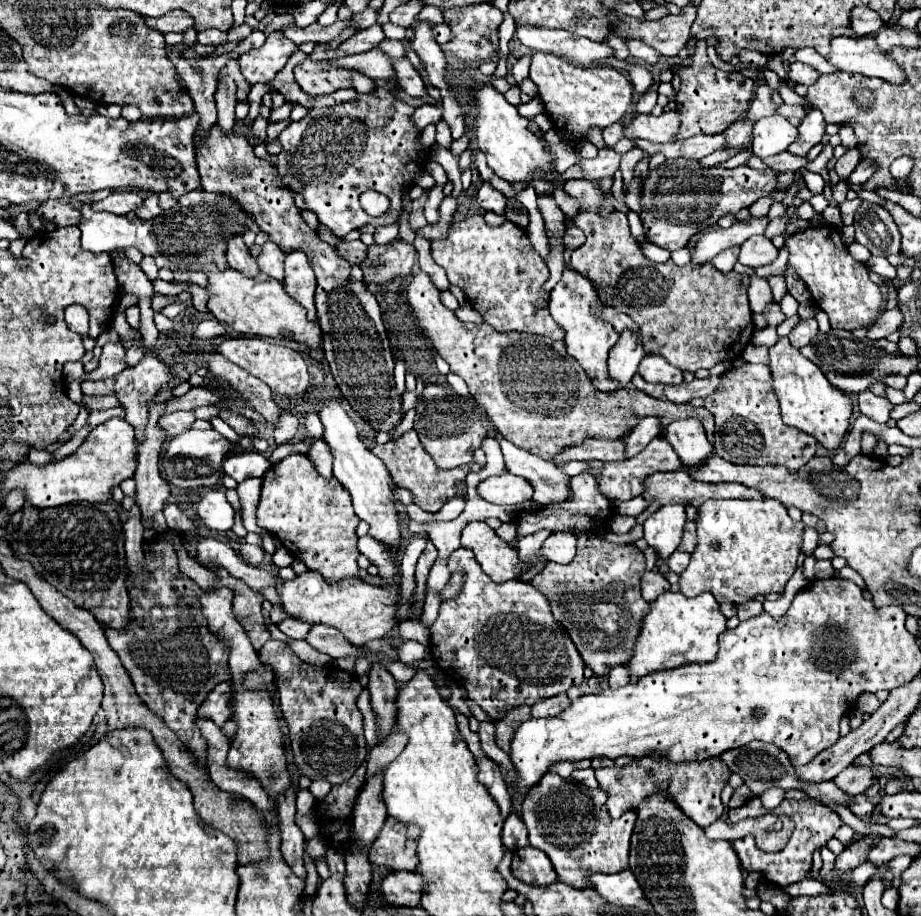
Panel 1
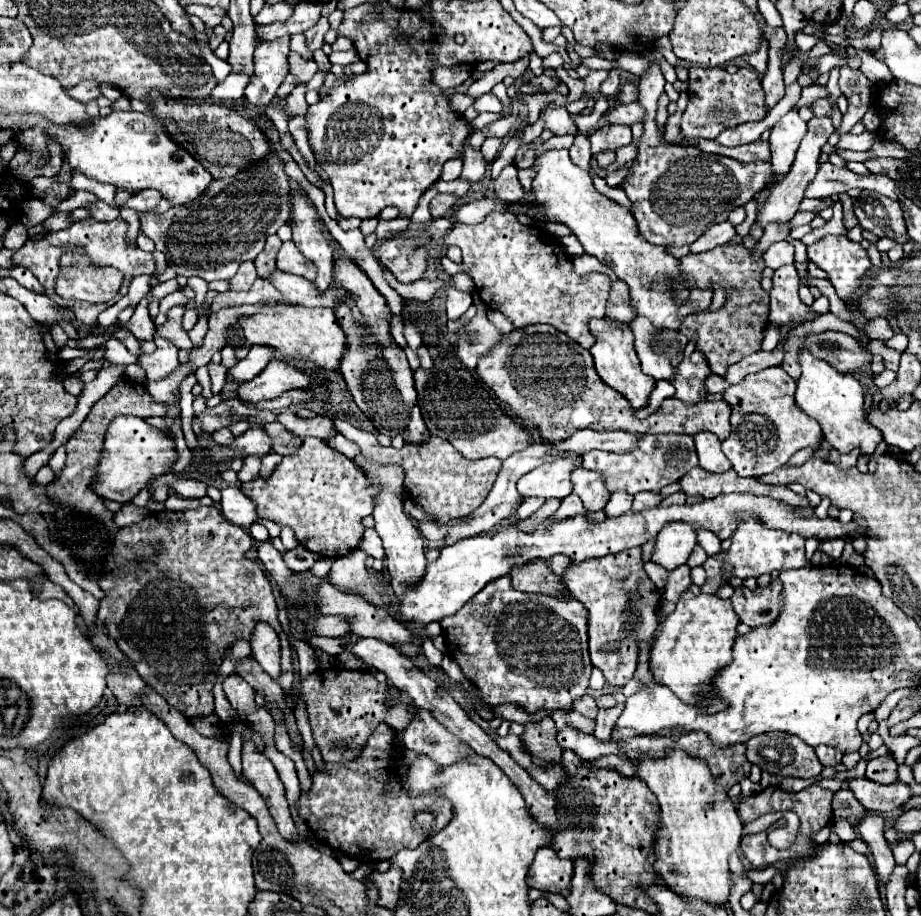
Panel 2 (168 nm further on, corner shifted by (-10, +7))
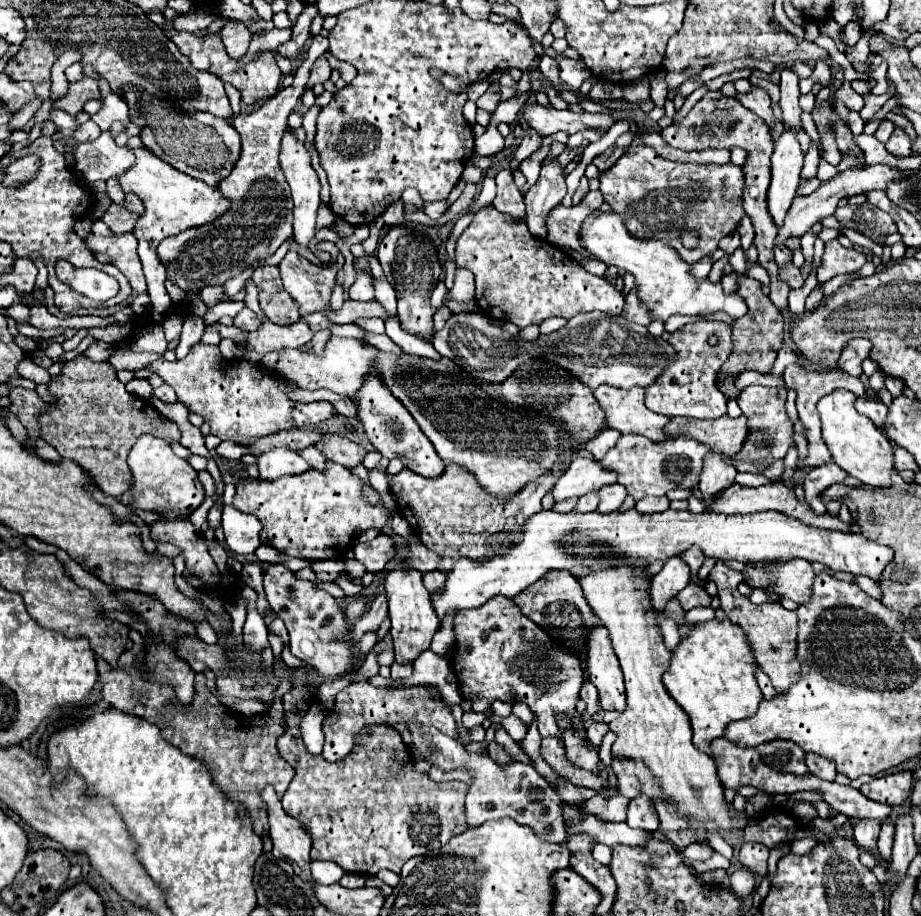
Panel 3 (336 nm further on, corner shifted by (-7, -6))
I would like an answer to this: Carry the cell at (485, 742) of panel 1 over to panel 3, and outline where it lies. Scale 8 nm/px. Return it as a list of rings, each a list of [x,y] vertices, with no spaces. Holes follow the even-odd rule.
[[[595,795],[593,799],[587,799],[581,807],[605,821],[625,821],[625,803],[629,803],[629,799],[623,795]]]

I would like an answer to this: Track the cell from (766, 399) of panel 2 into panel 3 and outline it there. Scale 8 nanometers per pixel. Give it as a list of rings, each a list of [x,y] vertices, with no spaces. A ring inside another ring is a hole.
[[[749,385],[741,391],[737,397],[737,403],[747,417],[749,435],[741,447],[741,451],[733,457],[739,463],[759,463],[759,465],[771,465],[775,461],[781,461],[785,453],[795,447],[793,441],[793,423],[785,411],[787,401],[787,389],[785,387],[763,387],[763,385]]]

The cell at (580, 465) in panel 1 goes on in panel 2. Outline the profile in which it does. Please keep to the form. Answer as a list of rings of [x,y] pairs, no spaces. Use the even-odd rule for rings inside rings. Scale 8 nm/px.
[[[638,434],[636,438],[636,448],[624,454],[590,450],[584,454],[584,468],[600,470],[610,492],[626,490],[628,494],[636,494],[642,490],[660,490],[672,482],[678,482],[684,474],[698,466],[696,446],[688,434]]]

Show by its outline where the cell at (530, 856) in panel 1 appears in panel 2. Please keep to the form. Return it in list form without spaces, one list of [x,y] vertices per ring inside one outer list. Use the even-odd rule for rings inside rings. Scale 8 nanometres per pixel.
[[[540,848],[536,852],[534,864],[528,872],[528,886],[540,892],[552,892],[560,896],[568,896],[570,880],[574,874],[572,860],[562,860],[554,854],[552,848]]]

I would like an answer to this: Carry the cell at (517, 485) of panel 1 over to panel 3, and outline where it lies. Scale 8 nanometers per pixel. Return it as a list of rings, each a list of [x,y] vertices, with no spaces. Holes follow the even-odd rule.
[[[573,459],[569,469],[559,477],[555,487],[551,489],[553,499],[565,501],[571,497],[581,497],[591,491],[597,491],[597,487],[603,487],[605,483],[615,483],[611,471],[605,471],[599,461],[595,459]]]

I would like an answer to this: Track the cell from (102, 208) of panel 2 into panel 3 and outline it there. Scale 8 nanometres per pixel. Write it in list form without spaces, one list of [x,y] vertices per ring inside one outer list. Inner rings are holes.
[[[111,205],[105,213],[103,213],[103,217],[101,217],[101,221],[113,231],[113,233],[125,233],[125,231],[131,231],[133,227],[135,227],[135,219],[137,219],[139,215],[135,215],[135,213],[129,213],[125,207],[119,207],[119,205]]]

